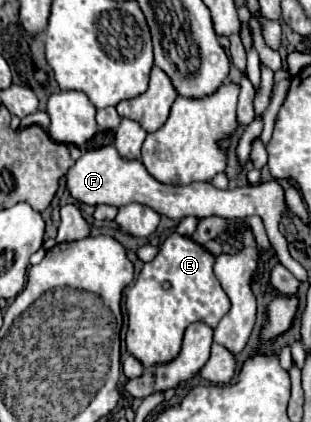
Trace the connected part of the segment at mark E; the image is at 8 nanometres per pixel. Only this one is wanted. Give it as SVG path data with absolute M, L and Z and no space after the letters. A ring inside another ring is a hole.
M171 234L163 246L161 252L157 254L155 260L147 262L137 276L135 284L127 292L127 314L129 314L129 330L127 330L127 350L143 364L143 366L153 366L153 364L163 364L173 360L179 354L183 334L189 324L193 322L205 322L212 328L215 328L221 318L229 310L231 302L227 294L223 292L219 280L213 274L213 262L215 256L205 250L201 244L193 242L191 238L185 238L181 234ZM163 282L169 282L171 288L163 288Z

